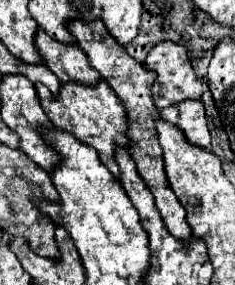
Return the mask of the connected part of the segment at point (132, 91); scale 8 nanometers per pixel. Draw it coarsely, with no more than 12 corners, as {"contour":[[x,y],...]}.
{"contour":[[98,20],[70,32],[122,100],[130,154],[180,242],[192,232],[158,144],[158,108],[144,70]]}

